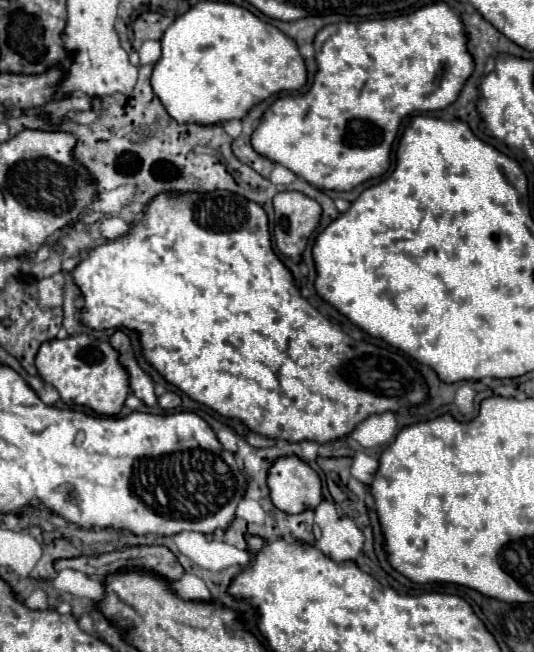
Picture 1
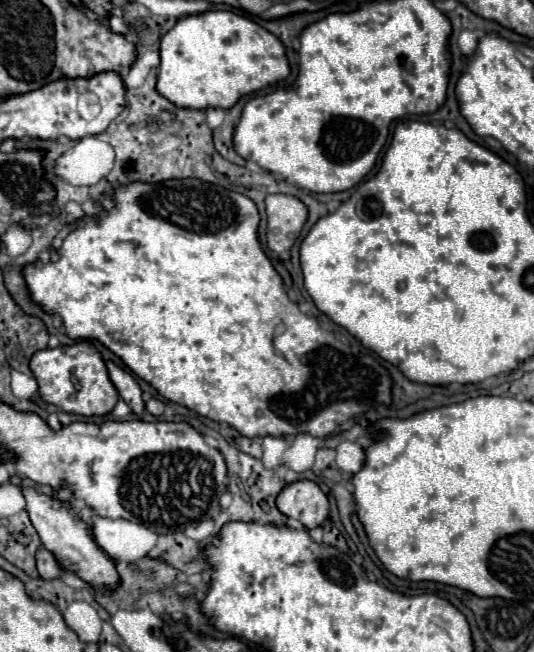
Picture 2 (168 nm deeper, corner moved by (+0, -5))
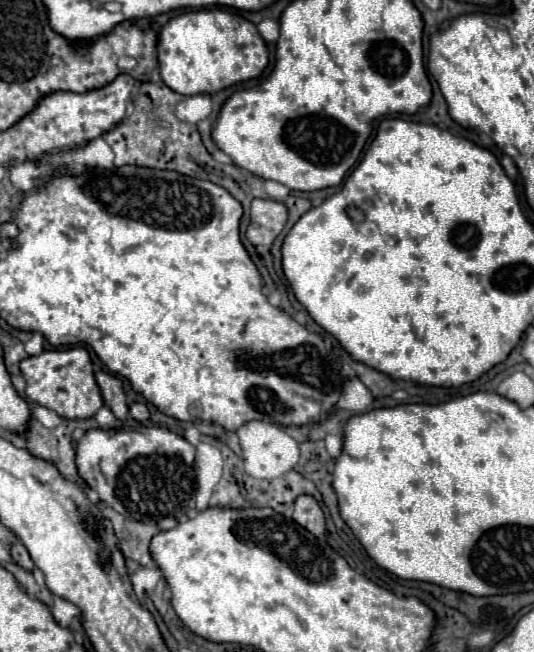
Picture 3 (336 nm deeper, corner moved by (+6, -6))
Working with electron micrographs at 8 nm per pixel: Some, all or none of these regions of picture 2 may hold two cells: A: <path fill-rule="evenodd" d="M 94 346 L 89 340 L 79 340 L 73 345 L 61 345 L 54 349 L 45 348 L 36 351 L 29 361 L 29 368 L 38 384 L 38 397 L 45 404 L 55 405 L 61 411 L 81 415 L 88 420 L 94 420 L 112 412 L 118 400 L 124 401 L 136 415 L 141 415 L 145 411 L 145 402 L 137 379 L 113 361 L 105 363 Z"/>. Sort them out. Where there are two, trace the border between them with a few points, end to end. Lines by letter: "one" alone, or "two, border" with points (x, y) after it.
A: two, border (105, 363), (109, 380), (115, 388), (119, 399)

